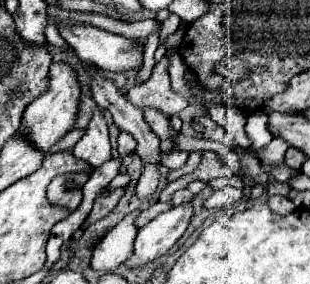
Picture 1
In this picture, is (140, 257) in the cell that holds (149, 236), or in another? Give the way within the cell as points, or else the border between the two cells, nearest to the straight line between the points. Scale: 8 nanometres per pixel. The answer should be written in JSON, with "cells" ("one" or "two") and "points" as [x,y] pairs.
{"cells":"one","points":[[148,247]]}

